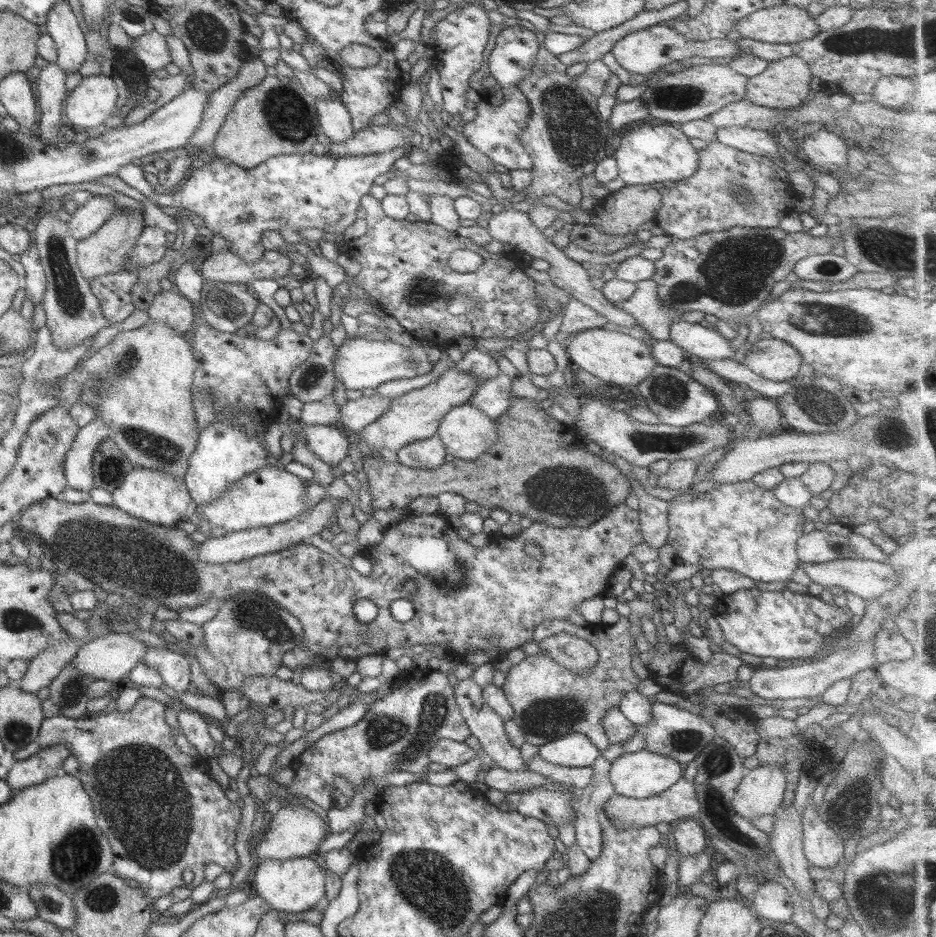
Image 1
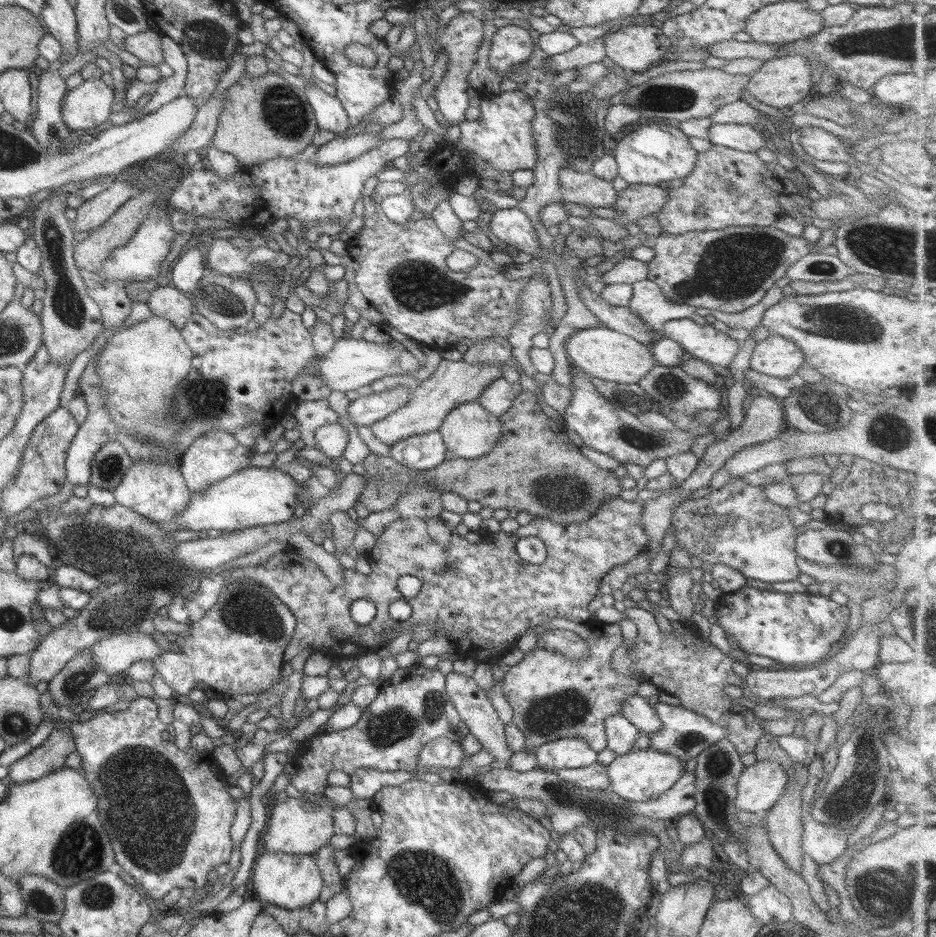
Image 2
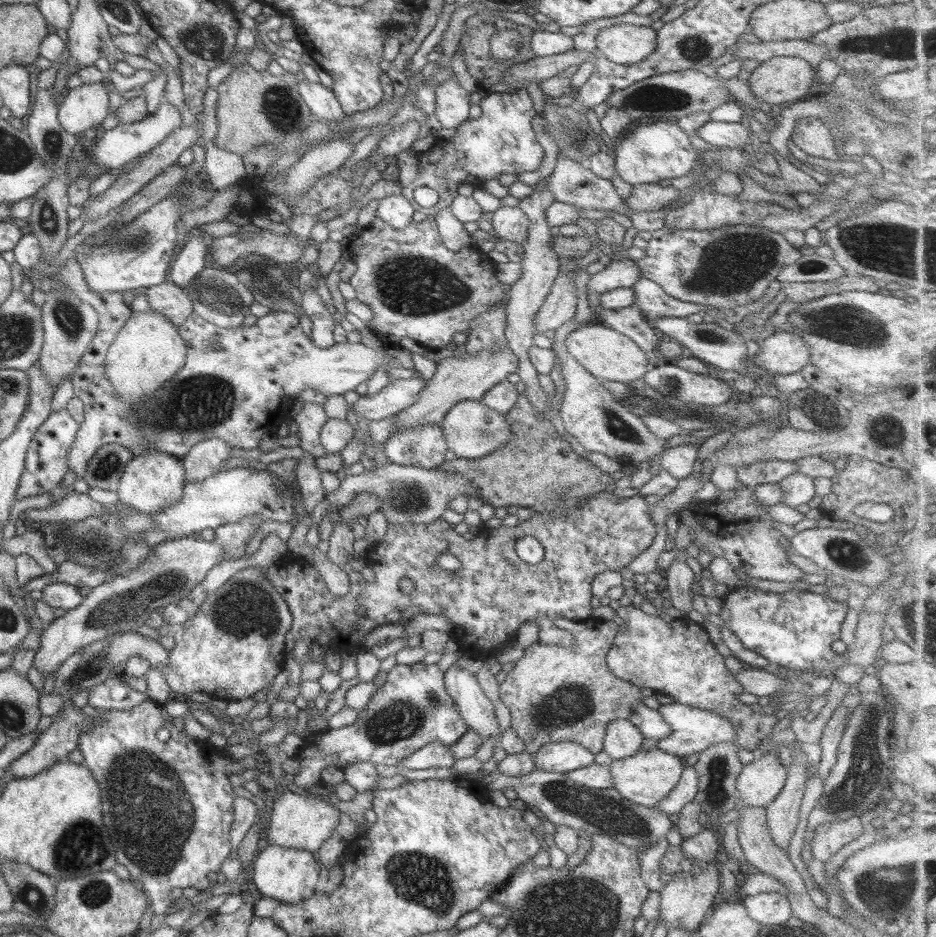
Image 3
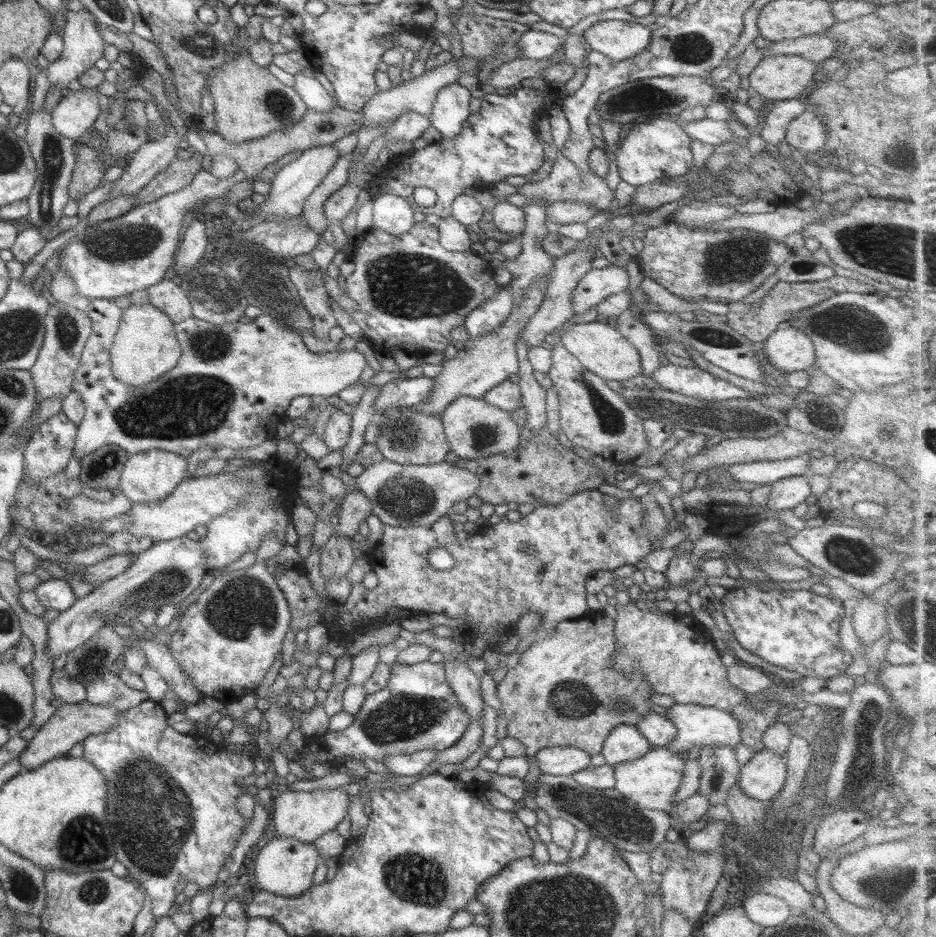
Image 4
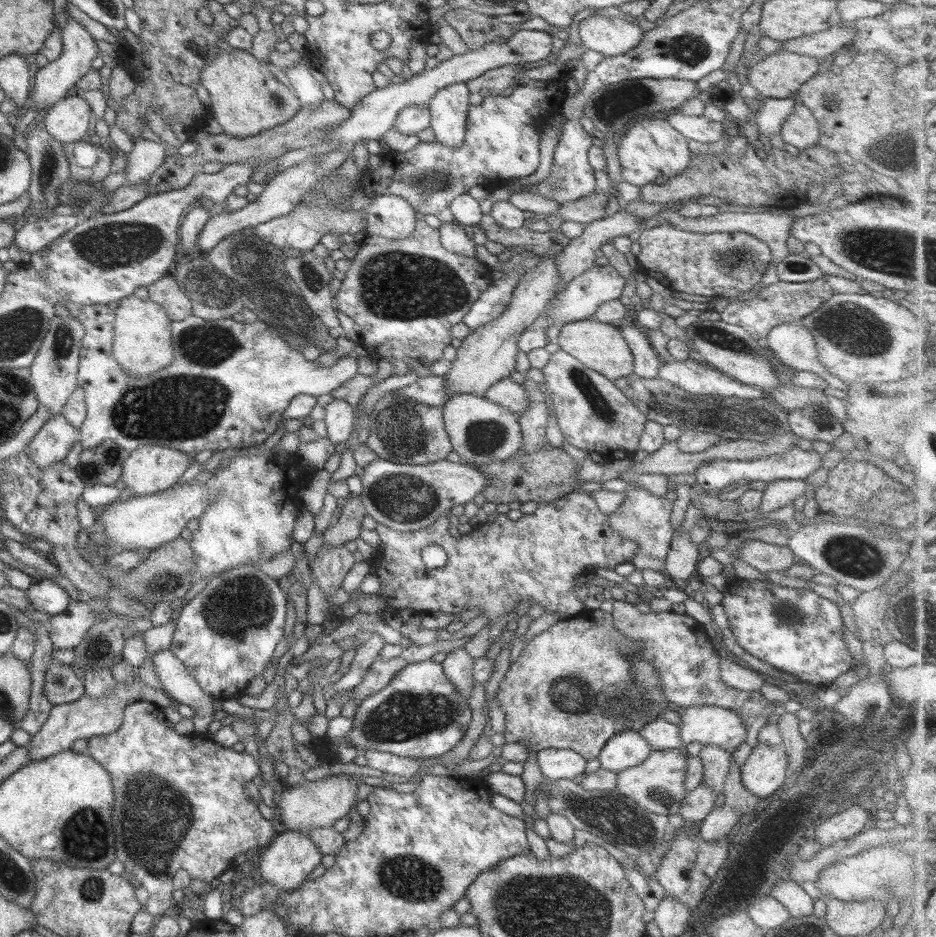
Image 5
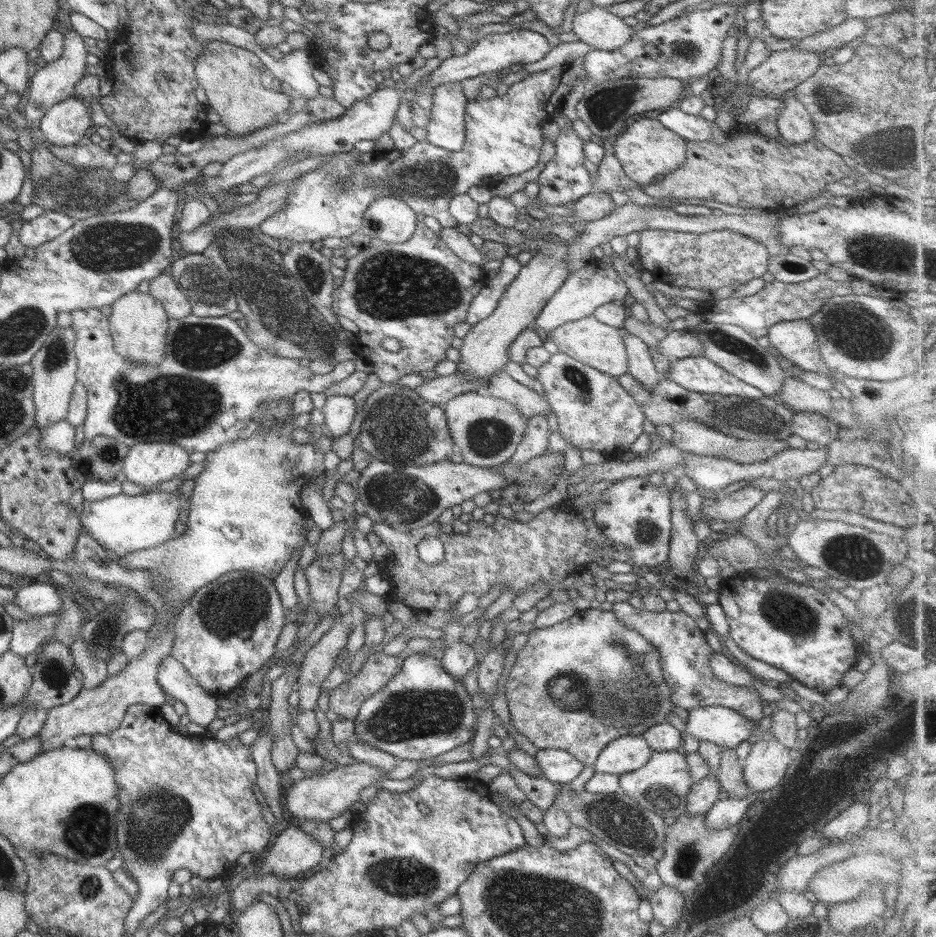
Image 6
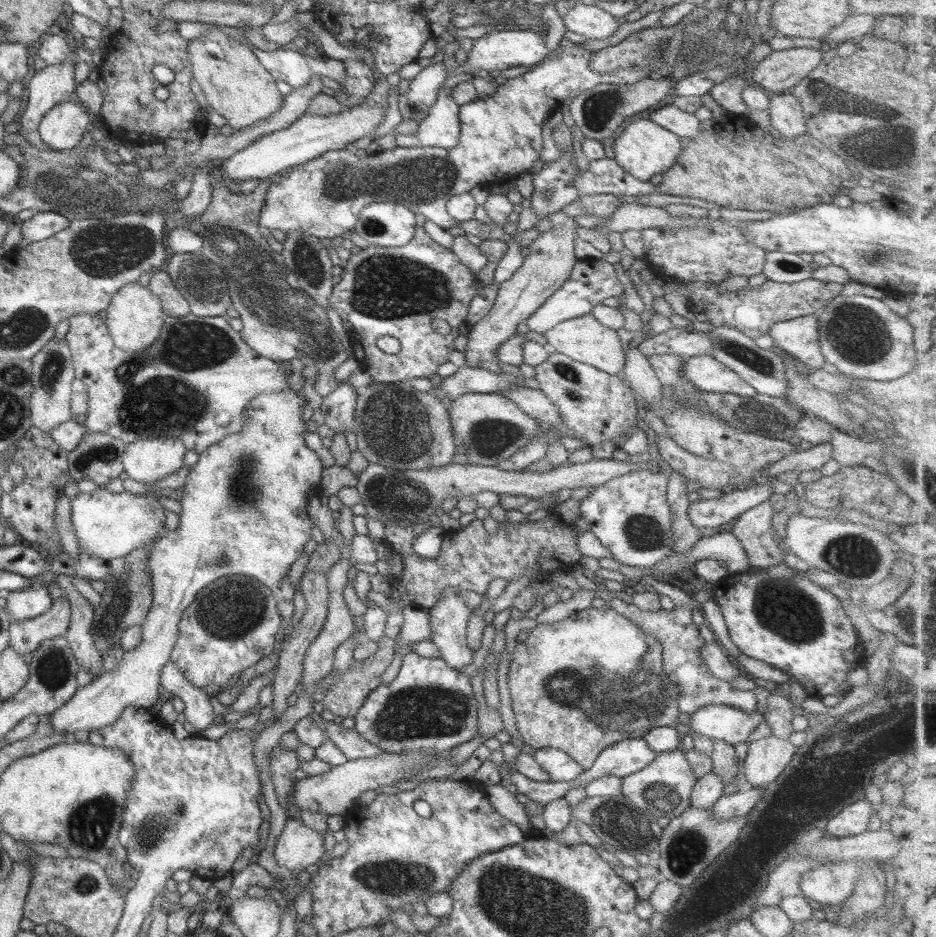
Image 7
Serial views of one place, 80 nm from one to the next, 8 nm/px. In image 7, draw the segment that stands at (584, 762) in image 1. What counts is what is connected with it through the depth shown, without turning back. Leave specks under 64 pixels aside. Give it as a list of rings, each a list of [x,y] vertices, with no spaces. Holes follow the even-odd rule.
[[[546,747],[533,753],[533,760],[549,775],[552,782],[568,782],[581,774],[581,766],[577,765],[567,754]]]

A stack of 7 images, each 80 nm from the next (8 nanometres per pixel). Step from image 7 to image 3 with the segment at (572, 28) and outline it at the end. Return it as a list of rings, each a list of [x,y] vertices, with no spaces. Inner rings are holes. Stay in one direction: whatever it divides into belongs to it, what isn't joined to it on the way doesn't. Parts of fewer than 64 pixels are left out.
[[[620,23],[601,28],[595,37],[595,50],[608,61],[623,66],[641,62],[655,51],[656,26]]]

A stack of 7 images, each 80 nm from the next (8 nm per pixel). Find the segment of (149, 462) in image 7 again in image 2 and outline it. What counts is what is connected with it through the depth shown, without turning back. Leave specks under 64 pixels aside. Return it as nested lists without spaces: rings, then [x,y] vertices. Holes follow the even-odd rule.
[[[148,460],[131,462],[112,490],[112,495],[115,504],[133,510],[133,513],[153,523],[173,521],[175,515],[181,513],[190,499],[190,492],[184,485],[178,468]]]

